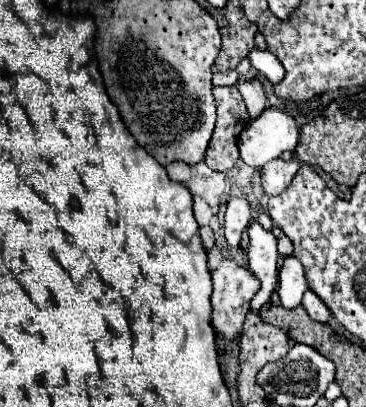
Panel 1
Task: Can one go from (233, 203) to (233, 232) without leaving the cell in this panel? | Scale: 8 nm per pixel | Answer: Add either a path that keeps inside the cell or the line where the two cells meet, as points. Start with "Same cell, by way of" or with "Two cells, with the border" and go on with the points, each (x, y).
Same cell, by way of (229, 234)

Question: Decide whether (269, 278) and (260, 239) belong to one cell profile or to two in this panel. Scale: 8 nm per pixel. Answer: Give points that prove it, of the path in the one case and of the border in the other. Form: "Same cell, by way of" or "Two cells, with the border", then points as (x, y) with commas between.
Same cell, by way of (271, 276), (258, 259)

